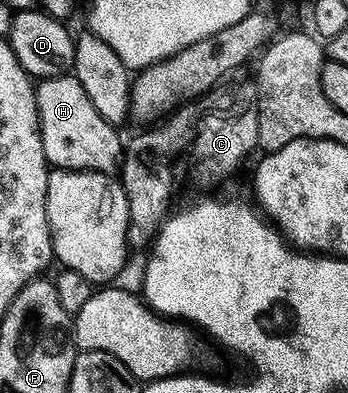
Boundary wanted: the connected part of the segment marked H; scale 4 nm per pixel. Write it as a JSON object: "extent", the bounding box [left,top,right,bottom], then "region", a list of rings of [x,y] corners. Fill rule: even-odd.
{"extent":[35,75,125,175],"region":[[[74,75],[40,80],[35,90],[35,98],[39,108],[41,143],[48,166],[55,169],[88,169],[90,173],[108,175],[114,174],[120,168],[125,146],[124,138],[119,138],[120,130],[116,126],[101,119],[101,115],[97,115],[97,107],[93,107],[89,95],[85,95],[85,87],[81,87],[81,83]]]}

